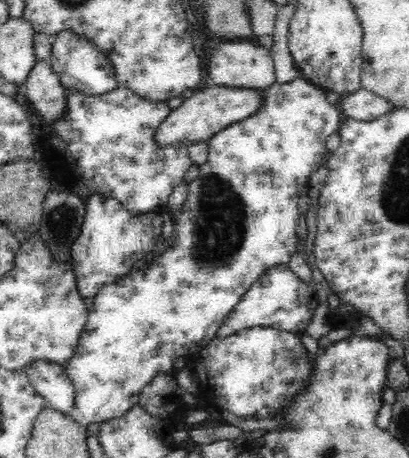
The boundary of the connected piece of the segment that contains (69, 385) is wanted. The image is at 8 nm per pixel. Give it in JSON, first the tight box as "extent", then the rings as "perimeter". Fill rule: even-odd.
{"extent":[23,357,76,413],"perimeter":[[[31,357],[23,371],[46,406],[56,408],[58,412],[76,413],[75,388],[66,366],[50,361],[49,357]]]}

